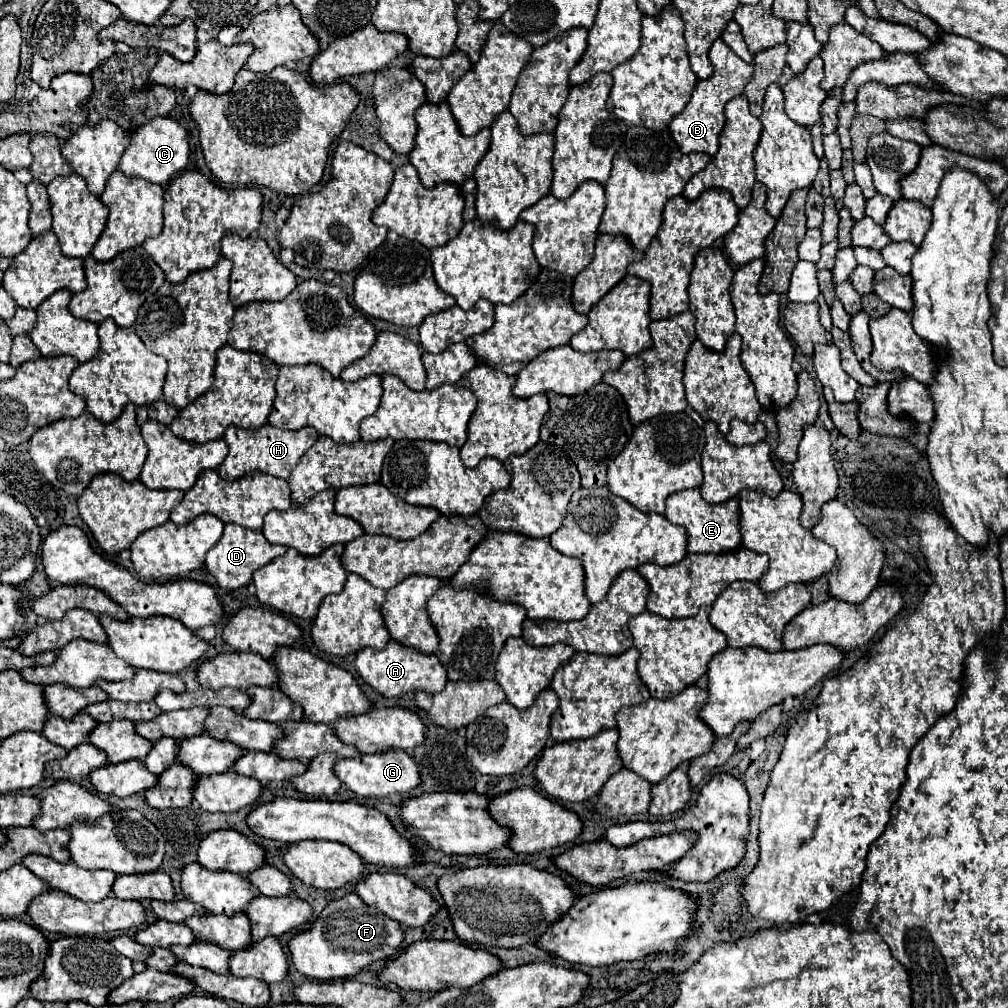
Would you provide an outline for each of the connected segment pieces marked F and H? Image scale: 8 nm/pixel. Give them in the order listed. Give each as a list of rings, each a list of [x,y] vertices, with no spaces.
[[[355,892],[331,902],[313,926],[289,942],[289,952],[295,968],[315,980],[345,980],[359,974],[373,962],[389,962],[397,956],[405,940],[405,930],[399,922],[385,916],[381,910],[367,906]]]
[[[265,424],[255,430],[239,428],[239,426],[229,426],[225,432],[225,442],[229,446],[229,454],[219,466],[219,476],[225,480],[237,480],[253,470],[261,470],[267,474],[273,474],[277,478],[287,480],[295,466],[299,464],[301,456],[317,442],[319,432],[313,428],[299,428],[299,430],[281,430],[271,424]]]

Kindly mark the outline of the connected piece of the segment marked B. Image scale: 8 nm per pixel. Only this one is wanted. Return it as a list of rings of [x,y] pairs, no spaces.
[[[717,38],[709,50],[709,62],[713,66],[713,74],[707,80],[699,80],[695,84],[693,96],[689,100],[689,104],[683,108],[681,114],[677,114],[669,126],[671,136],[675,138],[675,142],[679,144],[679,148],[689,154],[689,152],[707,152],[711,156],[715,156],[717,148],[719,148],[719,134],[725,126],[725,114],[723,108],[725,104],[739,96],[745,88],[745,84],[751,80],[753,76],[753,66],[745,60],[741,60],[737,54],[733,54],[733,50],[721,40]]]

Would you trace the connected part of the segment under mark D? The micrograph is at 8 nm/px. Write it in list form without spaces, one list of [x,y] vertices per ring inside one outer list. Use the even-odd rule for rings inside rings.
[[[225,524],[221,540],[205,556],[205,566],[217,578],[217,584],[221,588],[237,590],[237,588],[247,586],[251,582],[251,576],[253,576],[253,572],[257,568],[265,566],[267,562],[271,562],[273,558],[277,558],[277,556],[281,556],[285,552],[287,552],[285,546],[267,542],[267,538],[263,538],[261,532],[247,530],[247,528],[239,526],[239,524]]]

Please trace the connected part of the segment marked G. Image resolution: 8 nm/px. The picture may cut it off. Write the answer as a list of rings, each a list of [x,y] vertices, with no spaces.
[[[387,750],[381,754],[363,754],[359,758],[341,758],[335,764],[335,774],[339,780],[359,796],[389,796],[389,794],[403,794],[421,784],[421,770],[413,756],[403,750]]]

